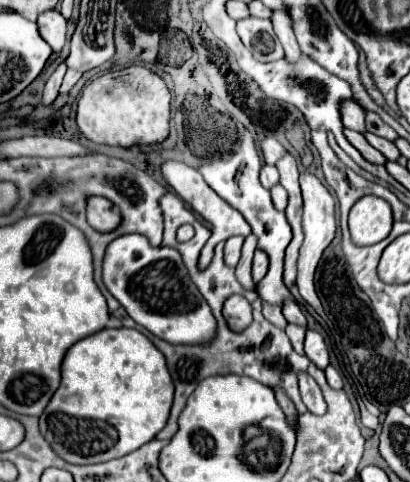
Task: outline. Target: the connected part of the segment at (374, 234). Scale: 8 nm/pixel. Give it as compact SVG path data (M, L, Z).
M362 196L350 210L352 242L370 246L384 240L392 230L392 208L378 196Z

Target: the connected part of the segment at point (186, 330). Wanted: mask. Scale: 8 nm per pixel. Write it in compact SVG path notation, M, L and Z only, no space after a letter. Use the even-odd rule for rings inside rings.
M142 234L120 236L106 250L102 278L126 312L158 338L170 344L202 344L214 338L216 320L198 288L192 286L178 250L154 248Z

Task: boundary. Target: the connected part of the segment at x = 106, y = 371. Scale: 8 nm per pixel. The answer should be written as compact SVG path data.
M104 328L96 334L90 334L82 340L78 340L66 354L64 362L62 362L62 382L60 382L60 388L56 390L56 394L52 396L50 404L46 406L46 410L42 412L40 416L40 432L42 436L50 442L50 446L54 448L54 452L64 458L66 462L70 464L98 464L98 462L108 462L108 460L114 460L114 458L120 458L120 456L126 456L128 452L140 448L142 444L150 442L168 422L168 416L170 416L170 408L172 408L172 398L174 398L174 382L172 382L172 376L168 374L168 366L166 366L166 358L160 350L156 350L156 346L138 330L134 328Z

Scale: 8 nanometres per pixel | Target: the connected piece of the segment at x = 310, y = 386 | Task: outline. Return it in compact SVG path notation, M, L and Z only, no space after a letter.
M300 374L300 394L302 394L302 402L306 404L308 412L312 414L324 414L326 412L326 402L324 396L318 388L318 384L310 378L310 374Z

